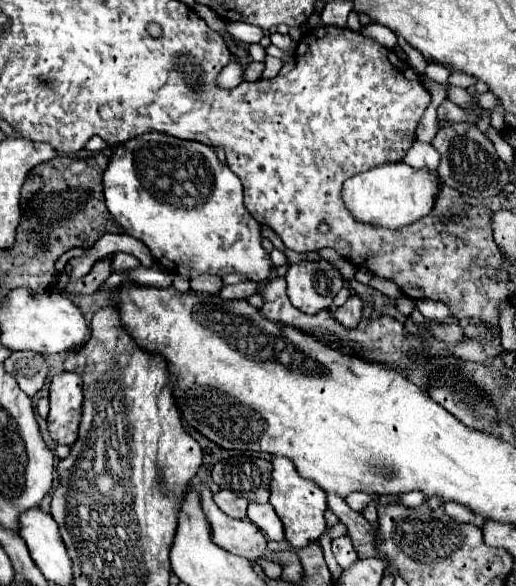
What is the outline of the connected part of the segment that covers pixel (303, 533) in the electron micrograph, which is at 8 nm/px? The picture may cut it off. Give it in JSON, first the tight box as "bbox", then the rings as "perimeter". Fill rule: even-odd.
{"bbox":[270,457,326,547],"perimeter":[[[274,457],[272,467],[274,469],[272,469],[272,481],[270,481],[270,505],[274,507],[274,511],[284,523],[286,541],[294,547],[306,547],[308,543],[318,541],[318,537],[326,531],[326,523],[324,523],[326,493],[312,481],[302,479],[294,463],[288,461],[286,457]]]}

